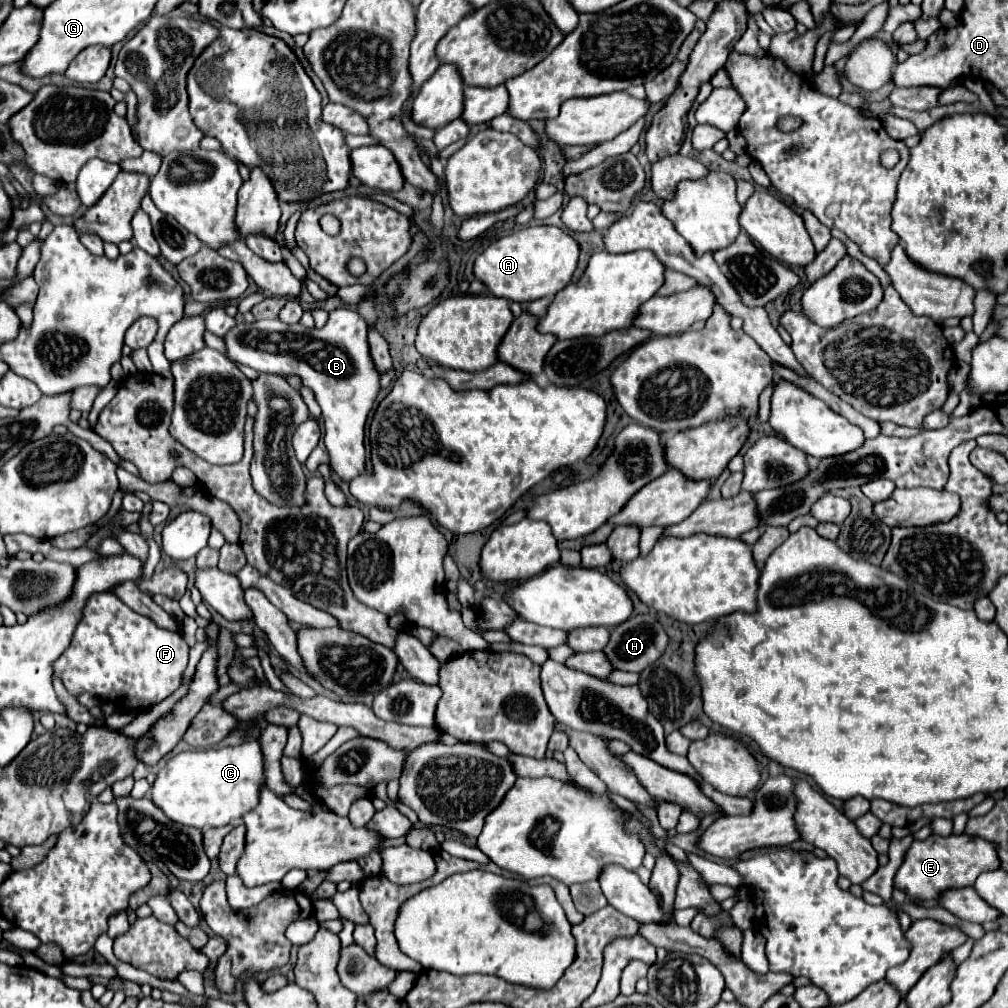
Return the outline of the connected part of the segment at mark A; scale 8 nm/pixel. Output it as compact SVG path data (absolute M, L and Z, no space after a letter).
M537 225L521 229L491 243L475 261L475 277L481 279L495 297L517 303L531 303L541 297L555 295L569 281L577 267L579 243L559 227Z

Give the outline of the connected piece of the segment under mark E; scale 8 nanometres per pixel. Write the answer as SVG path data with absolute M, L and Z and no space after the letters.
M931 835L925 841L913 841L909 851L905 853L901 867L893 877L893 887L901 889L907 899L917 905L919 901L937 899L947 889L971 887L979 873L995 869L999 869L999 857L993 843L969 835Z

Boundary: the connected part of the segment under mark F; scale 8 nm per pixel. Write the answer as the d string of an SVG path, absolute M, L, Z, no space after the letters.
M99 593L87 599L83 615L75 627L75 635L71 637L71 645L53 663L53 677L61 679L65 689L75 697L79 697L81 693L91 693L103 701L113 701L119 709L137 711L153 707L155 703L169 697L183 681L187 661L189 645L179 631L163 631L163 627L155 627L151 619L129 609L113 593Z

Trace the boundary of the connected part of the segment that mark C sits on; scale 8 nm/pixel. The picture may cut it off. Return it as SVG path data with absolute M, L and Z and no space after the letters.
M245 741L233 747L207 749L207 751L183 751L167 761L157 773L151 787L151 799L163 813L181 825L199 829L223 827L243 817L255 803L259 803L259 791L265 787L265 759L257 741Z

